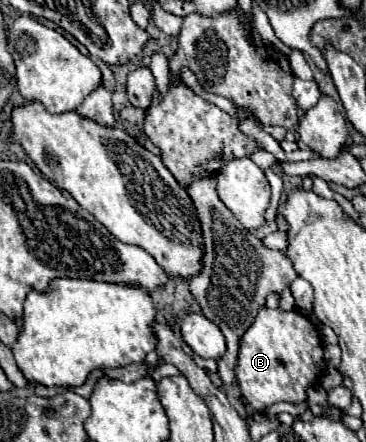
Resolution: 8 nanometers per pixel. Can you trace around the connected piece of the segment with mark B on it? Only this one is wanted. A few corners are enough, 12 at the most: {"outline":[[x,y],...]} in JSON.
{"outline":[[261,307],[235,379],[253,411],[301,403],[325,369],[301,311]]}

